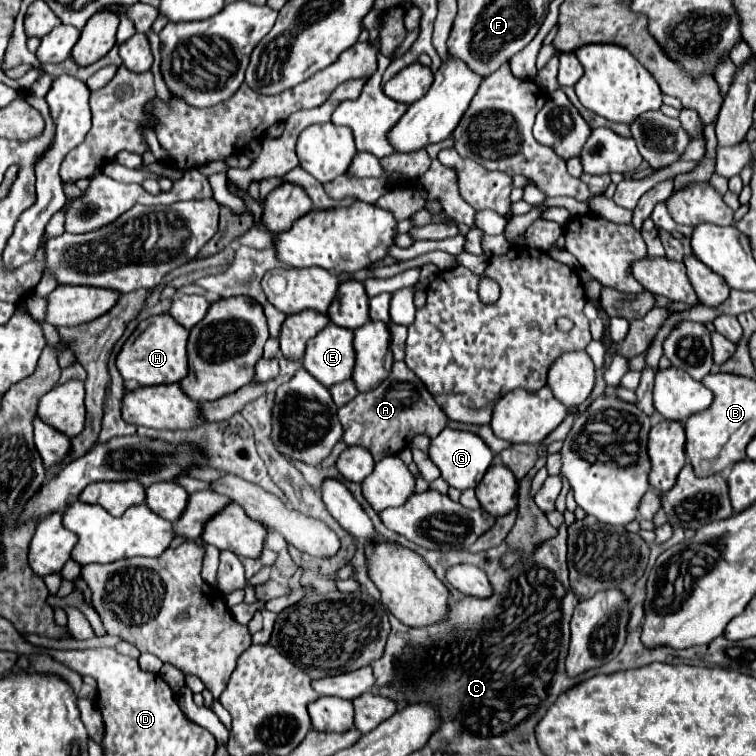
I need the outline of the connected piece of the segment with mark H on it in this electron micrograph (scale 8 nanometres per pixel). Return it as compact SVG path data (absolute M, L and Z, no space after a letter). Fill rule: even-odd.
M169 313L155 315L145 319L135 333L125 341L121 353L117 355L117 369L125 381L137 381L143 387L149 385L163 385L163 383L177 383L187 375L187 343L189 331L181 325L171 321Z

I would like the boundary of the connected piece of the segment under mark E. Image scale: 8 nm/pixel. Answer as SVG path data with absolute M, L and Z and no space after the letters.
M329 323L321 333L309 339L303 355L303 367L317 381L331 387L339 381L351 379L353 359L353 331Z

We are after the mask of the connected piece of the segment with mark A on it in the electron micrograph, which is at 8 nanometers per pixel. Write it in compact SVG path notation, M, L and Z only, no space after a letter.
M403 361L393 363L389 377L377 389L359 393L355 399L343 405L337 415L343 425L341 441L345 445L361 445L369 449L375 461L399 453L399 443L407 443L411 437L417 435L413 431L415 423L435 423L435 435L439 435L439 429L447 427L449 421L431 397L431 393L419 381L419 377L415 377L415 373L411 373Z

